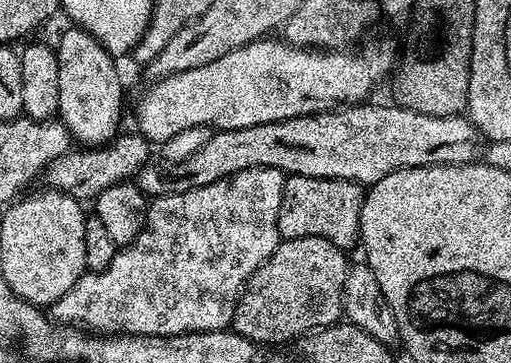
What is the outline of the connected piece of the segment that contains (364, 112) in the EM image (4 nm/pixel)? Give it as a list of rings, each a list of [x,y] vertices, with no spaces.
[[[355,104],[337,110],[325,110],[319,114],[296,116],[292,120],[273,122],[272,124],[256,124],[252,128],[236,128],[211,133],[208,144],[204,148],[188,156],[180,164],[179,174],[169,174],[161,165],[147,164],[136,175],[136,185],[147,196],[179,194],[192,188],[204,188],[208,184],[216,184],[220,180],[230,178],[236,172],[244,172],[248,168],[263,166],[276,168],[289,176],[312,176],[313,178],[335,178],[336,180],[352,180],[363,184],[373,184],[384,176],[404,168],[432,165],[467,165],[479,153],[480,135],[465,115],[456,117],[434,117],[426,113],[412,112],[397,104],[390,106],[370,106],[371,104]]]

